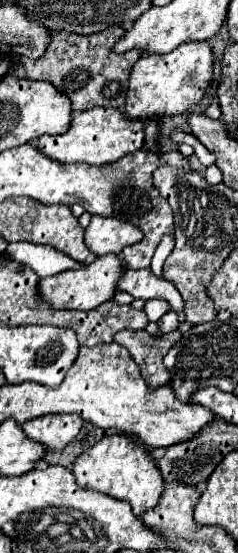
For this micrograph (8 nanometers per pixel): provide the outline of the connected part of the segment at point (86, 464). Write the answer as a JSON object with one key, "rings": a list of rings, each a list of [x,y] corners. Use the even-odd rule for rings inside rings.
{"rings":[[[127,434],[105,436],[95,446],[85,450],[75,460],[73,474],[81,488],[91,488],[117,500],[127,500],[135,516],[141,516],[143,510],[151,510],[153,506],[157,506],[159,496],[163,492],[163,476],[149,450],[135,444]]]}

